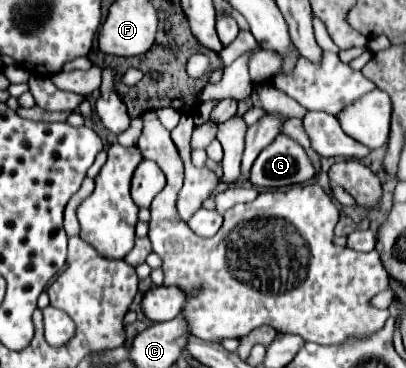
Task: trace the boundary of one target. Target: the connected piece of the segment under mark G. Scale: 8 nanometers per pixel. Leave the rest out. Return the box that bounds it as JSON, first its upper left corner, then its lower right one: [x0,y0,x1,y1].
[250,134,314,188]

